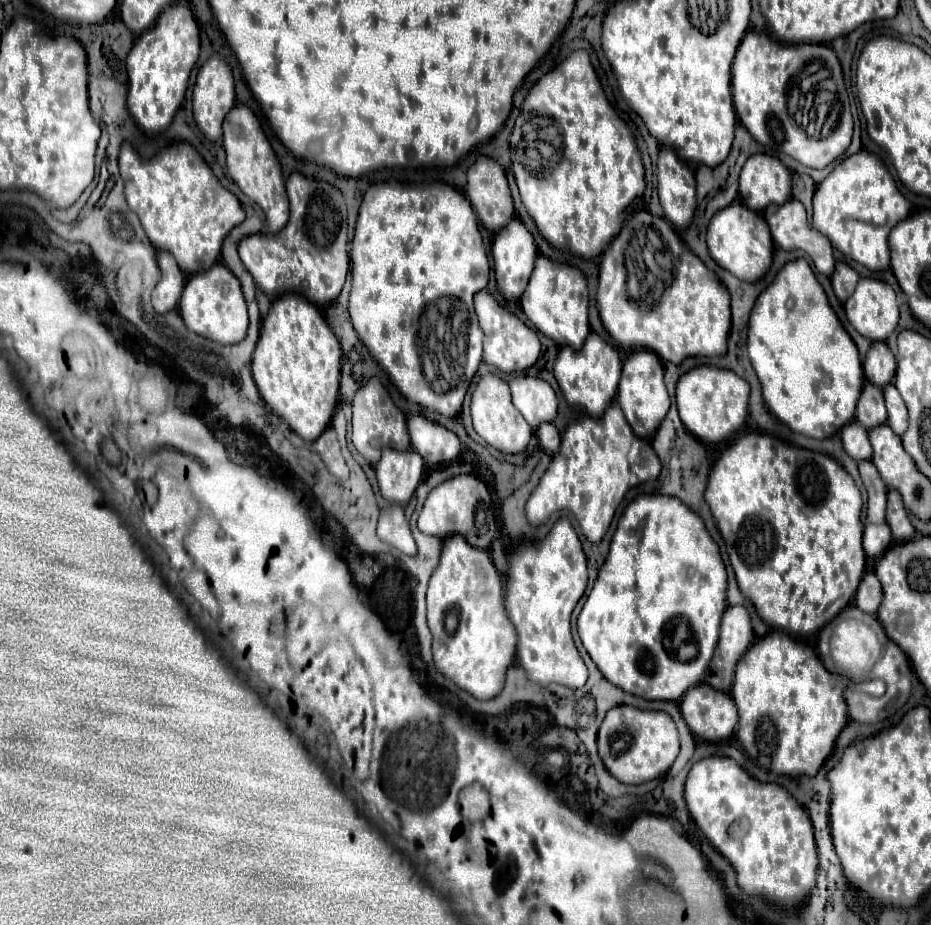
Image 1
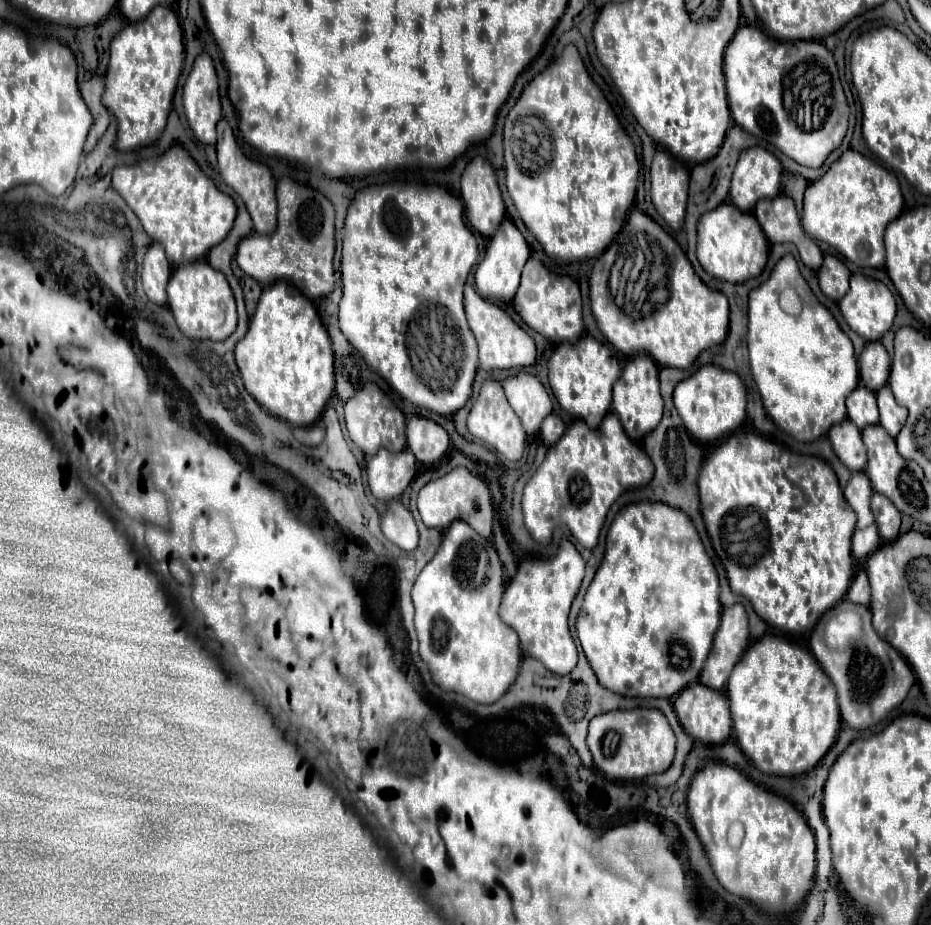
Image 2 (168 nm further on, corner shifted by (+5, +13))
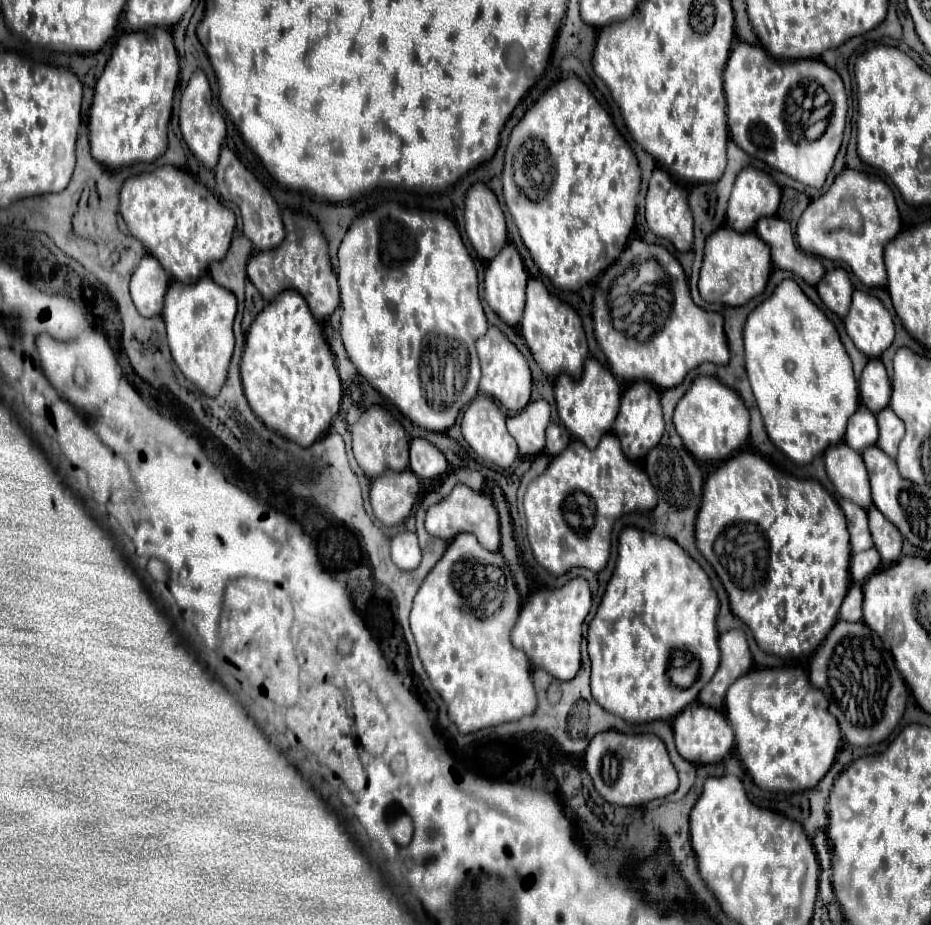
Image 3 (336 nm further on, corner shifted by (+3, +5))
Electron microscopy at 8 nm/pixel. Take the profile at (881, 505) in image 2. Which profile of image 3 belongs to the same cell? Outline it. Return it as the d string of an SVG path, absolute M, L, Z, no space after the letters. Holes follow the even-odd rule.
M876 507L868 511L868 523L870 523L874 547L878 549L882 563L884 565L896 563L902 551L902 541L904 541L900 531Z

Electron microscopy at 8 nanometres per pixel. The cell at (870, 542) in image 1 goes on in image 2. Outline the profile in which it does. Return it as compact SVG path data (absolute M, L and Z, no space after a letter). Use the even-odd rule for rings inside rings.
M870 525L866 529L856 529L852 535L852 553L856 559L864 559L872 551L876 551L880 545L880 535L876 531L876 525Z

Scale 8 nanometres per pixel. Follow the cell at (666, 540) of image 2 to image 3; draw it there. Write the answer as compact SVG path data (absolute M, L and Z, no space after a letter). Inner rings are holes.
M626 527L620 535L614 575L606 587L596 617L588 627L588 653L592 661L590 689L594 701L626 723L652 723L674 717L678 711L682 711L682 707L690 705L698 697L698 691L718 669L716 613L718 597L710 587L708 575L690 555L686 555L682 547L678 547L678 543L660 535L638 531L634 527ZM676 649L690 651L700 663L698 679L688 689L674 687L668 677L668 667Z

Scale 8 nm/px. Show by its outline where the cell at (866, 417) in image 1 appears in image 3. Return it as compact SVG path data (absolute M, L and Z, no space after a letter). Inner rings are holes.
M860 405L858 411L850 417L844 441L850 443L850 447L854 447L854 451L858 451L858 453L862 453L866 447L876 445L878 423L876 423L874 413L868 411L864 405Z

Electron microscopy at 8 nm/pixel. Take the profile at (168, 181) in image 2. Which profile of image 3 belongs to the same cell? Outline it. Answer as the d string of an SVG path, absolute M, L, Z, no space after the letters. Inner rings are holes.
M172 165L130 177L120 193L120 213L130 235L142 241L174 281L182 283L198 281L210 263L224 259L236 225L232 209L224 207L206 185Z

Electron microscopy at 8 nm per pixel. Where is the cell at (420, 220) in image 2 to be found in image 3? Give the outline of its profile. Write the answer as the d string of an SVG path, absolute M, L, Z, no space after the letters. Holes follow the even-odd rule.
M392 203L362 213L352 221L338 249L338 285L342 343L358 373L412 423L438 433L448 431L456 423L460 409L478 393L480 367L474 343L488 329L486 313L478 297L476 267L456 225L442 213L394 209ZM462 361L466 361L466 379L454 391L454 403L448 407L448 385L452 387L456 365L462 365Z

